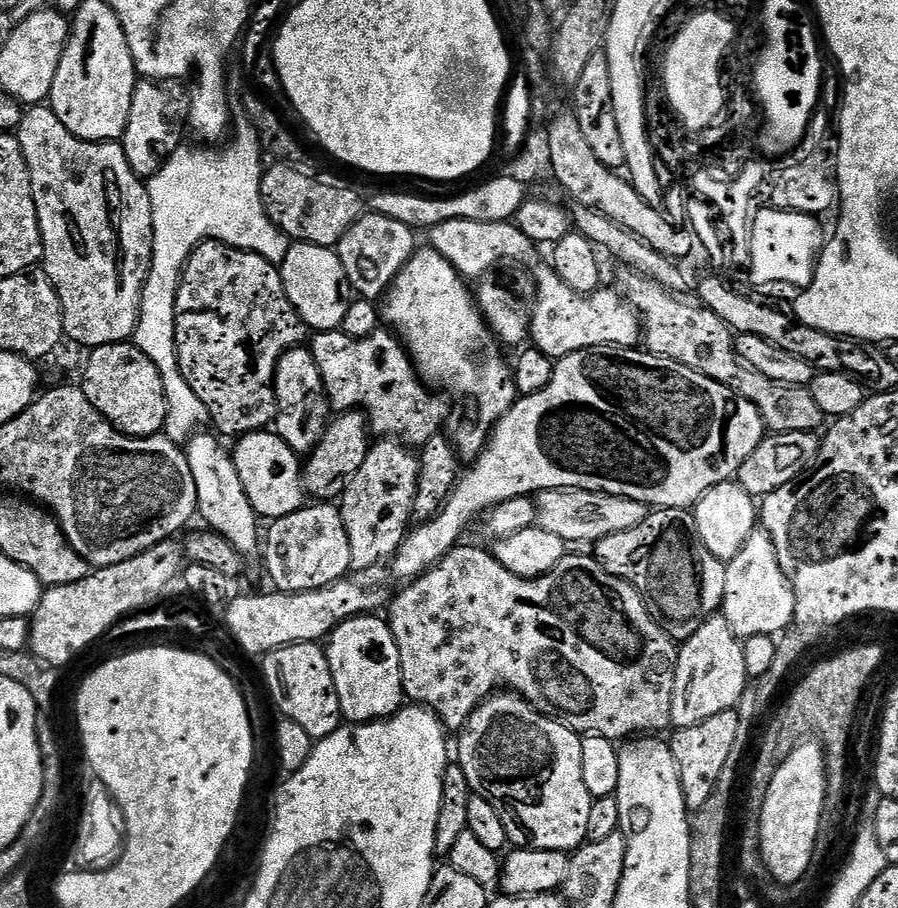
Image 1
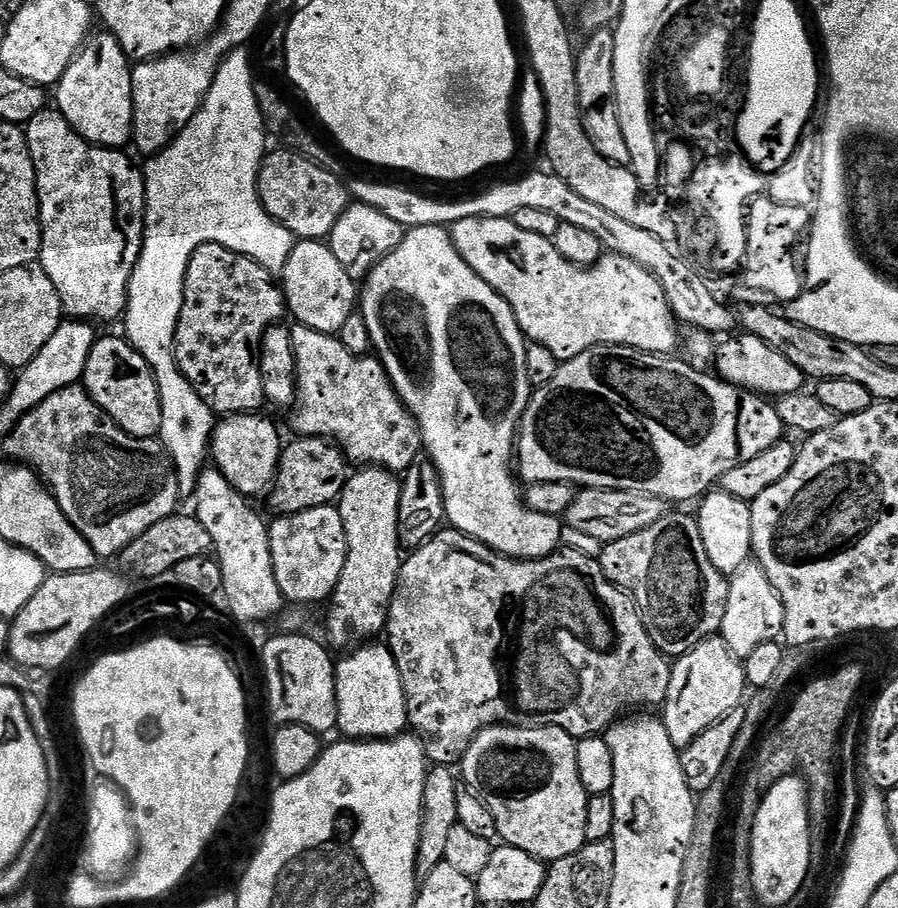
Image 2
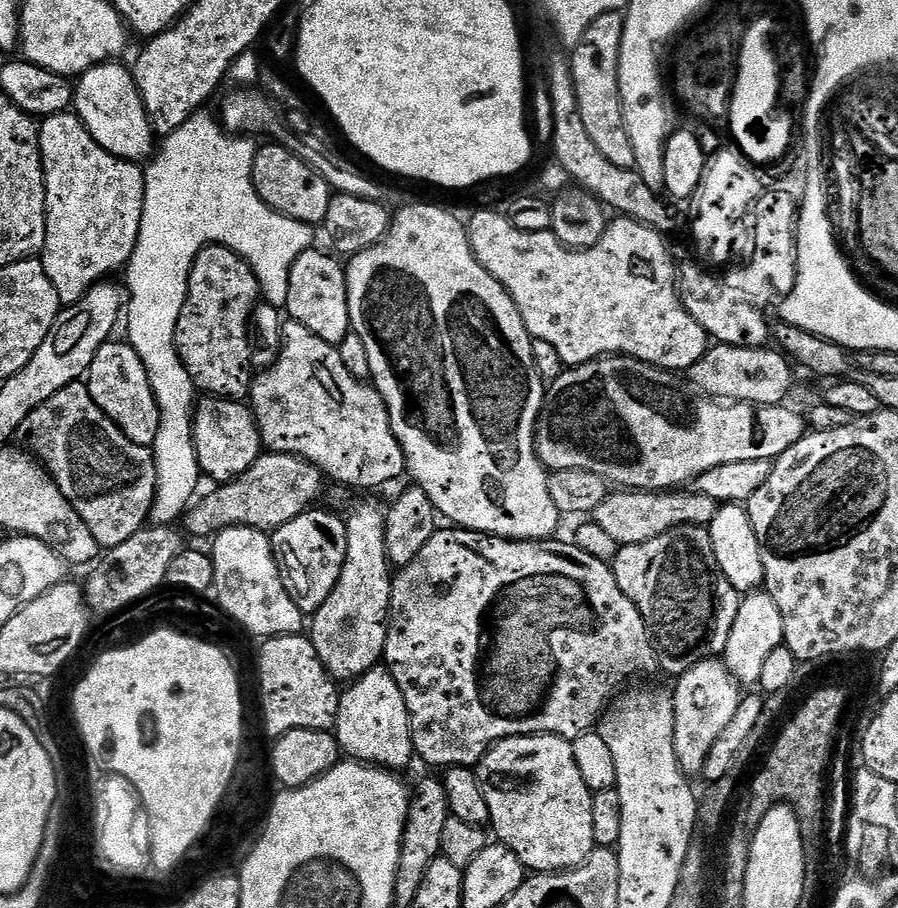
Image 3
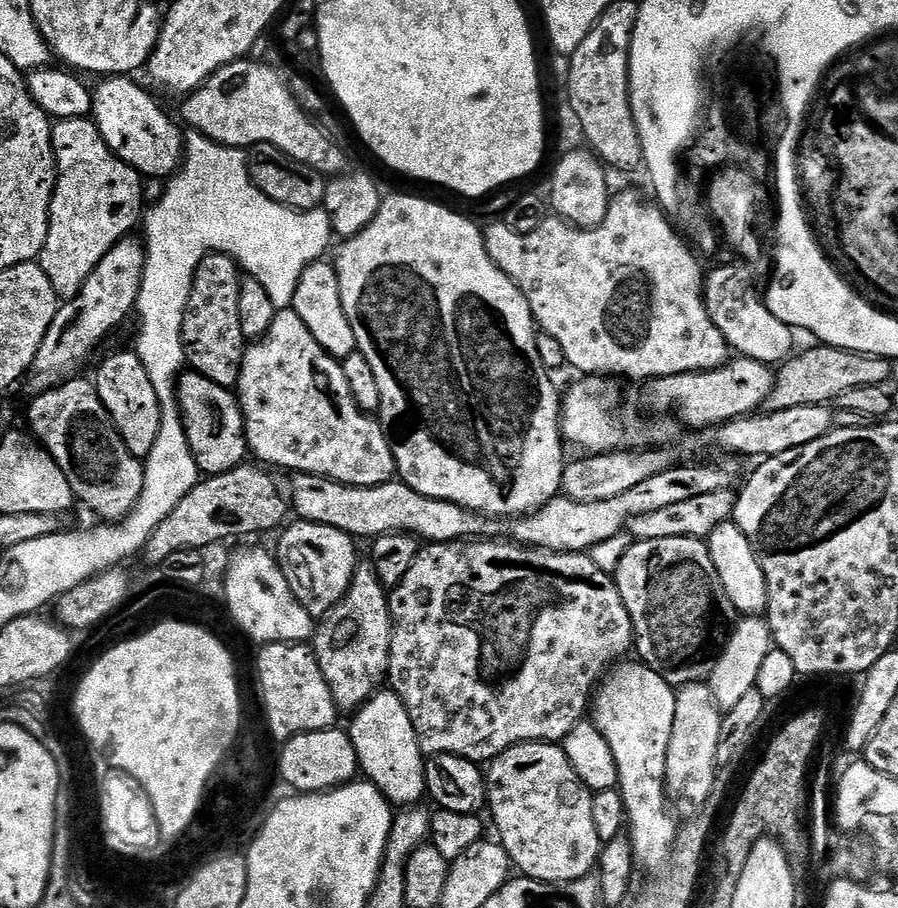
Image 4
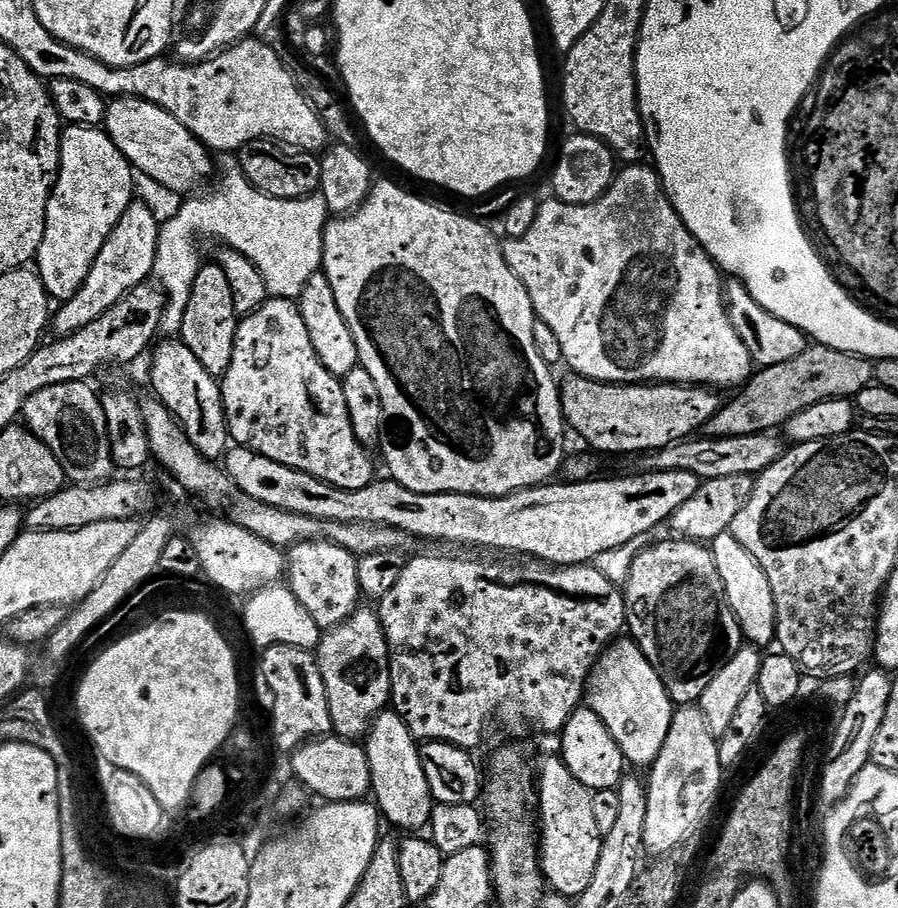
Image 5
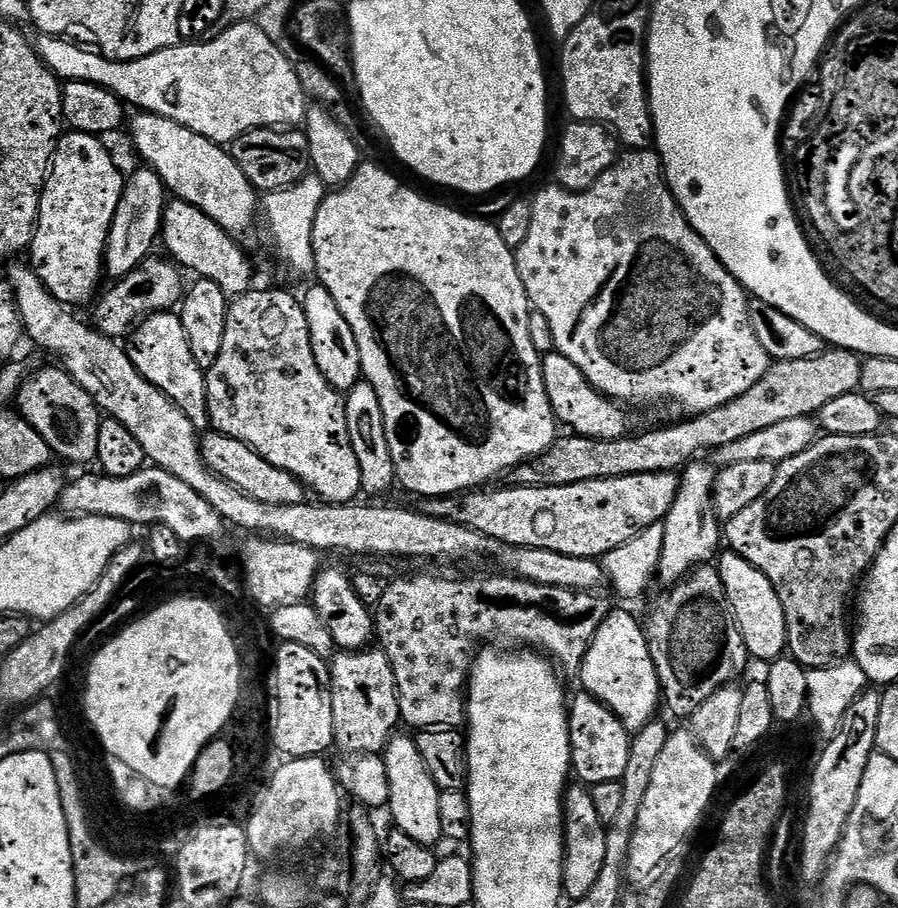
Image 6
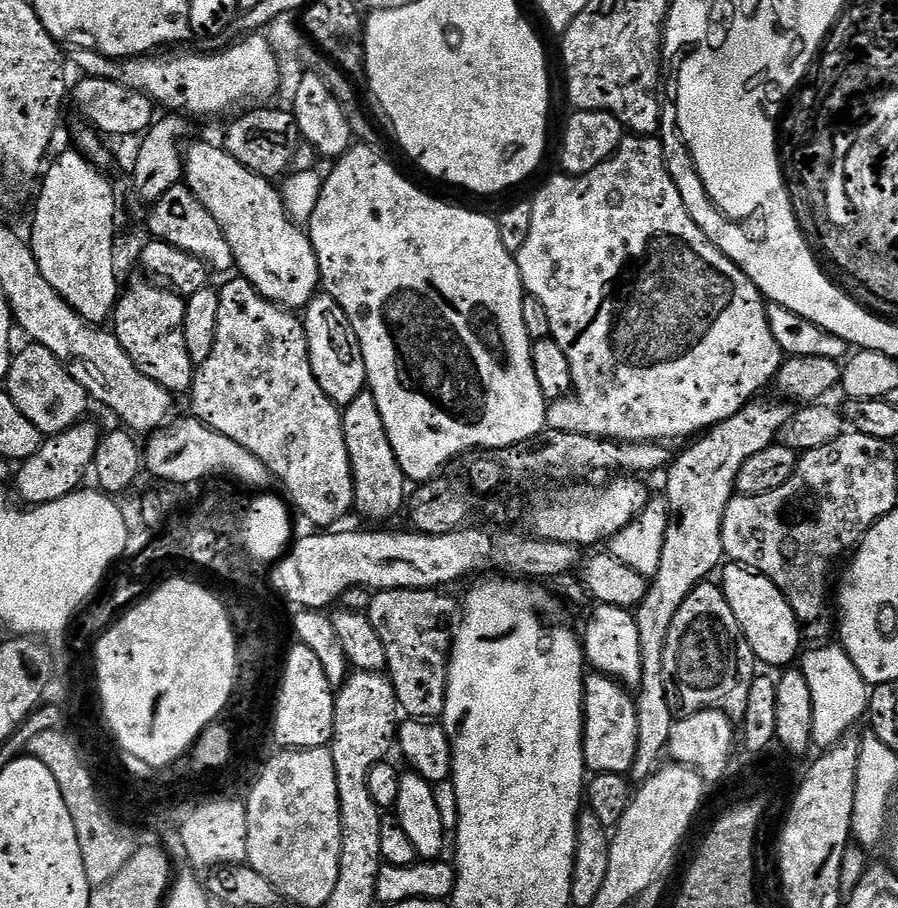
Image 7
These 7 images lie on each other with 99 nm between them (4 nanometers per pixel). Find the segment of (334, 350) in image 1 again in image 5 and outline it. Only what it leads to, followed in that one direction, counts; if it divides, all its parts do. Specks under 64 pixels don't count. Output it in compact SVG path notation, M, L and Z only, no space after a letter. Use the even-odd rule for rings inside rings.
M270 298L258 310L254 310L249 316L243 317L236 325L234 334L234 352L230 354L230 366L226 374L219 377L220 393L226 410L226 422L228 423L228 435L237 445L250 449L251 452L262 454L282 466L290 466L294 470L302 470L322 482L326 482L335 488L342 490L362 490L370 486L374 479L372 473L372 460L369 449L358 442L354 434L354 426L350 426L350 410L346 410L346 394L341 377L330 374L326 366L322 366L322 358L318 358L318 350L314 350L314 342L310 342L310 330L306 330L306 322L300 313L300 305L296 300L283 298Z

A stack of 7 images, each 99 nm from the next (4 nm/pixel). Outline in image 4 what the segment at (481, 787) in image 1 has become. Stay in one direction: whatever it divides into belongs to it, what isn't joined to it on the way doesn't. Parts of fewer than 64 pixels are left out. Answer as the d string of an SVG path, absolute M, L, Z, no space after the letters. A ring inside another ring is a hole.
M529 742L527 744L516 744L513 748L508 748L495 760L491 761L486 768L486 808L492 811L492 820L496 823L495 835L498 842L506 850L506 854L512 860L512 867L521 877L538 882L550 882L551 884L561 884L562 882L574 882L575 880L585 880L597 871L600 862L600 850L602 842L598 838L598 830L594 827L594 817L592 812L591 790L574 774L574 766L570 766L570 758L566 758L563 747L556 742Z

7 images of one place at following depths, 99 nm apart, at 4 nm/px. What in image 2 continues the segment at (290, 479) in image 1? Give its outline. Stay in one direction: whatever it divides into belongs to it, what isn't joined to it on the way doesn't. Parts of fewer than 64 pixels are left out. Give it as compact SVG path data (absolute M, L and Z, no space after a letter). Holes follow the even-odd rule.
M249 414L246 416L225 416L212 430L212 443L210 445L210 460L216 471L221 472L242 495L255 498L265 492L273 491L278 480L278 473L282 467L282 443L280 444L280 432L272 420L267 420L264 414Z

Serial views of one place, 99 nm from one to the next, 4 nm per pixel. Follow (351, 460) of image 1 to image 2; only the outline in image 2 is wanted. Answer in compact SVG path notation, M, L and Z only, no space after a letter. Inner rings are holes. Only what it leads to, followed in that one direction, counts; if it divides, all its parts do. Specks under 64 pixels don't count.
M320 437L293 439L293 443L283 449L282 467L278 473L278 483L271 493L272 504L277 513L302 513L308 509L335 503L351 476L352 468L346 455L331 441Z

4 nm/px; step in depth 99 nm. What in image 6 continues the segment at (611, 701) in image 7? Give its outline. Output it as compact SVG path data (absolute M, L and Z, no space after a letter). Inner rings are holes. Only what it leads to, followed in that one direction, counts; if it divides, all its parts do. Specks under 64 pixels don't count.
M583 690L577 691L576 697L571 697L568 709L568 729L570 730L570 754L572 755L572 772L581 785L591 786L598 782L620 781L626 774L626 765L630 758L632 736L624 724L602 702L595 700L590 693Z

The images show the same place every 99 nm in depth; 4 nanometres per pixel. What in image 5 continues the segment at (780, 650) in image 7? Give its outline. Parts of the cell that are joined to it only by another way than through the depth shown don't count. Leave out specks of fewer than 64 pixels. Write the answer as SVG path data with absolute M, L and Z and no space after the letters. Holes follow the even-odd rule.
M731 531L718 534L710 542L712 557L718 566L718 574L722 574L722 586L726 590L726 598L730 602L730 610L740 623L740 633L745 641L757 649L764 650L776 639L776 607L774 606L774 590L770 590L770 578L766 578L766 570L758 566L758 558L734 538Z

